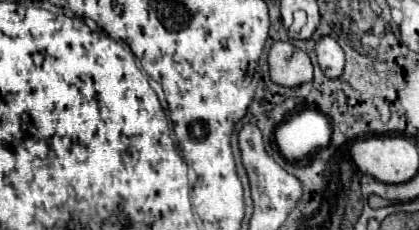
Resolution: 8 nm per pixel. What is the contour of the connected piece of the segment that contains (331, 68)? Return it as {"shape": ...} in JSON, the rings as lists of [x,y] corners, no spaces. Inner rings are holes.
{"shape":[[[323,36],[315,46],[315,54],[317,54],[317,62],[327,78],[341,76],[343,64],[345,64],[345,54],[337,40],[333,40],[331,36]]]}

